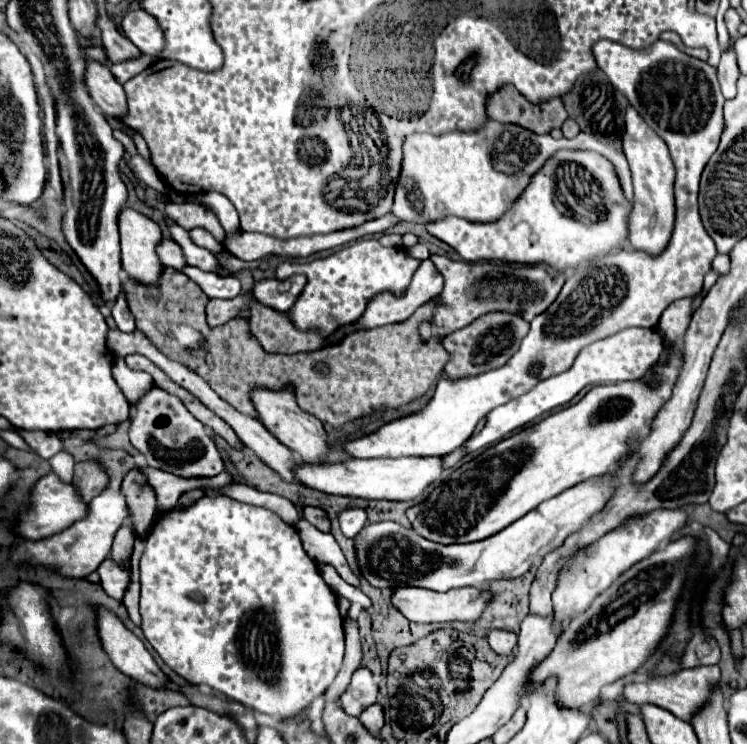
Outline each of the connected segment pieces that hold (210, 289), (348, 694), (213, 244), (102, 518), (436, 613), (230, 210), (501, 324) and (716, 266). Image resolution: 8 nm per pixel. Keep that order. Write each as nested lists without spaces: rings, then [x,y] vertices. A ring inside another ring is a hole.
[[[187,266],[181,272],[195,280],[209,298],[235,298],[241,292],[241,282],[235,276],[217,276],[193,266]]]
[[[361,666],[353,674],[353,680],[351,680],[349,688],[341,696],[343,710],[349,716],[359,716],[367,706],[377,702],[377,694],[379,694],[379,688],[373,682],[373,674],[367,668]]]
[[[203,228],[189,230],[189,236],[191,236],[191,240],[193,240],[197,246],[207,248],[209,252],[219,252],[219,250],[221,250],[221,244],[211,236],[211,232],[205,232]]]
[[[107,488],[101,492],[101,496],[95,496],[89,502],[89,516],[75,522],[73,526],[65,528],[65,532],[59,532],[51,538],[37,540],[37,542],[23,542],[11,550],[11,556],[15,560],[29,560],[33,564],[47,564],[55,566],[61,574],[65,576],[75,576],[75,578],[85,578],[91,572],[99,568],[99,564],[109,556],[109,548],[113,542],[113,534],[125,520],[127,504],[125,498],[119,494],[119,490]]]
[[[403,586],[397,588],[393,594],[393,604],[397,610],[401,610],[401,614],[413,622],[473,622],[481,618],[483,608],[489,604],[491,600],[491,592],[489,590],[481,590],[481,588],[455,588],[449,592],[433,592],[427,588],[413,588],[413,586]]]
[[[205,192],[205,194],[197,194],[197,198],[201,198],[201,202],[205,202],[207,206],[211,206],[215,210],[215,214],[219,216],[219,222],[223,224],[225,232],[235,232],[239,230],[239,216],[235,206],[219,192]]]
[[[489,312],[477,318],[473,324],[459,328],[457,332],[451,332],[449,336],[445,336],[445,350],[451,354],[451,360],[445,366],[447,376],[457,380],[465,376],[477,376],[503,366],[517,352],[527,332],[529,322],[521,314],[507,314],[507,312]]]
[[[717,254],[717,256],[713,258],[713,270],[715,270],[719,276],[723,276],[725,272],[729,272],[729,268],[731,268],[731,260],[729,260],[729,256],[725,256],[725,254]]]

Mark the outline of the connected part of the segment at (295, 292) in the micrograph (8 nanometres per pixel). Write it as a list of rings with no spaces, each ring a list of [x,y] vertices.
[[[295,274],[295,276],[287,278],[287,280],[263,278],[263,280],[255,282],[253,294],[265,306],[271,306],[275,310],[287,312],[295,304],[295,300],[301,294],[303,286],[305,286],[305,276],[301,276],[301,274]]]

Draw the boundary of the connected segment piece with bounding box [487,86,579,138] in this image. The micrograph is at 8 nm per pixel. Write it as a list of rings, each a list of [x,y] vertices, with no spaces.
[[[513,86],[501,88],[501,92],[491,96],[487,112],[497,122],[517,124],[525,130],[531,130],[533,134],[549,134],[553,128],[561,128],[563,122],[565,122],[561,128],[563,136],[571,138],[579,134],[577,122],[567,118],[567,112],[561,100],[555,98],[555,100],[535,106],[527,102]]]

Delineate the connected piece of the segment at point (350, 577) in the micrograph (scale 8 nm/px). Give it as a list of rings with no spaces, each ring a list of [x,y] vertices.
[[[303,518],[297,522],[295,528],[297,528],[299,536],[301,536],[301,542],[303,542],[305,552],[307,552],[317,564],[331,564],[345,582],[349,582],[349,584],[353,584],[353,586],[359,586],[359,576],[353,574],[353,570],[351,570],[349,562],[345,560],[339,544],[335,542],[335,538],[333,538],[329,532],[325,534],[325,532],[321,532],[321,530],[317,530],[317,528],[311,526],[309,522],[305,522]]]

